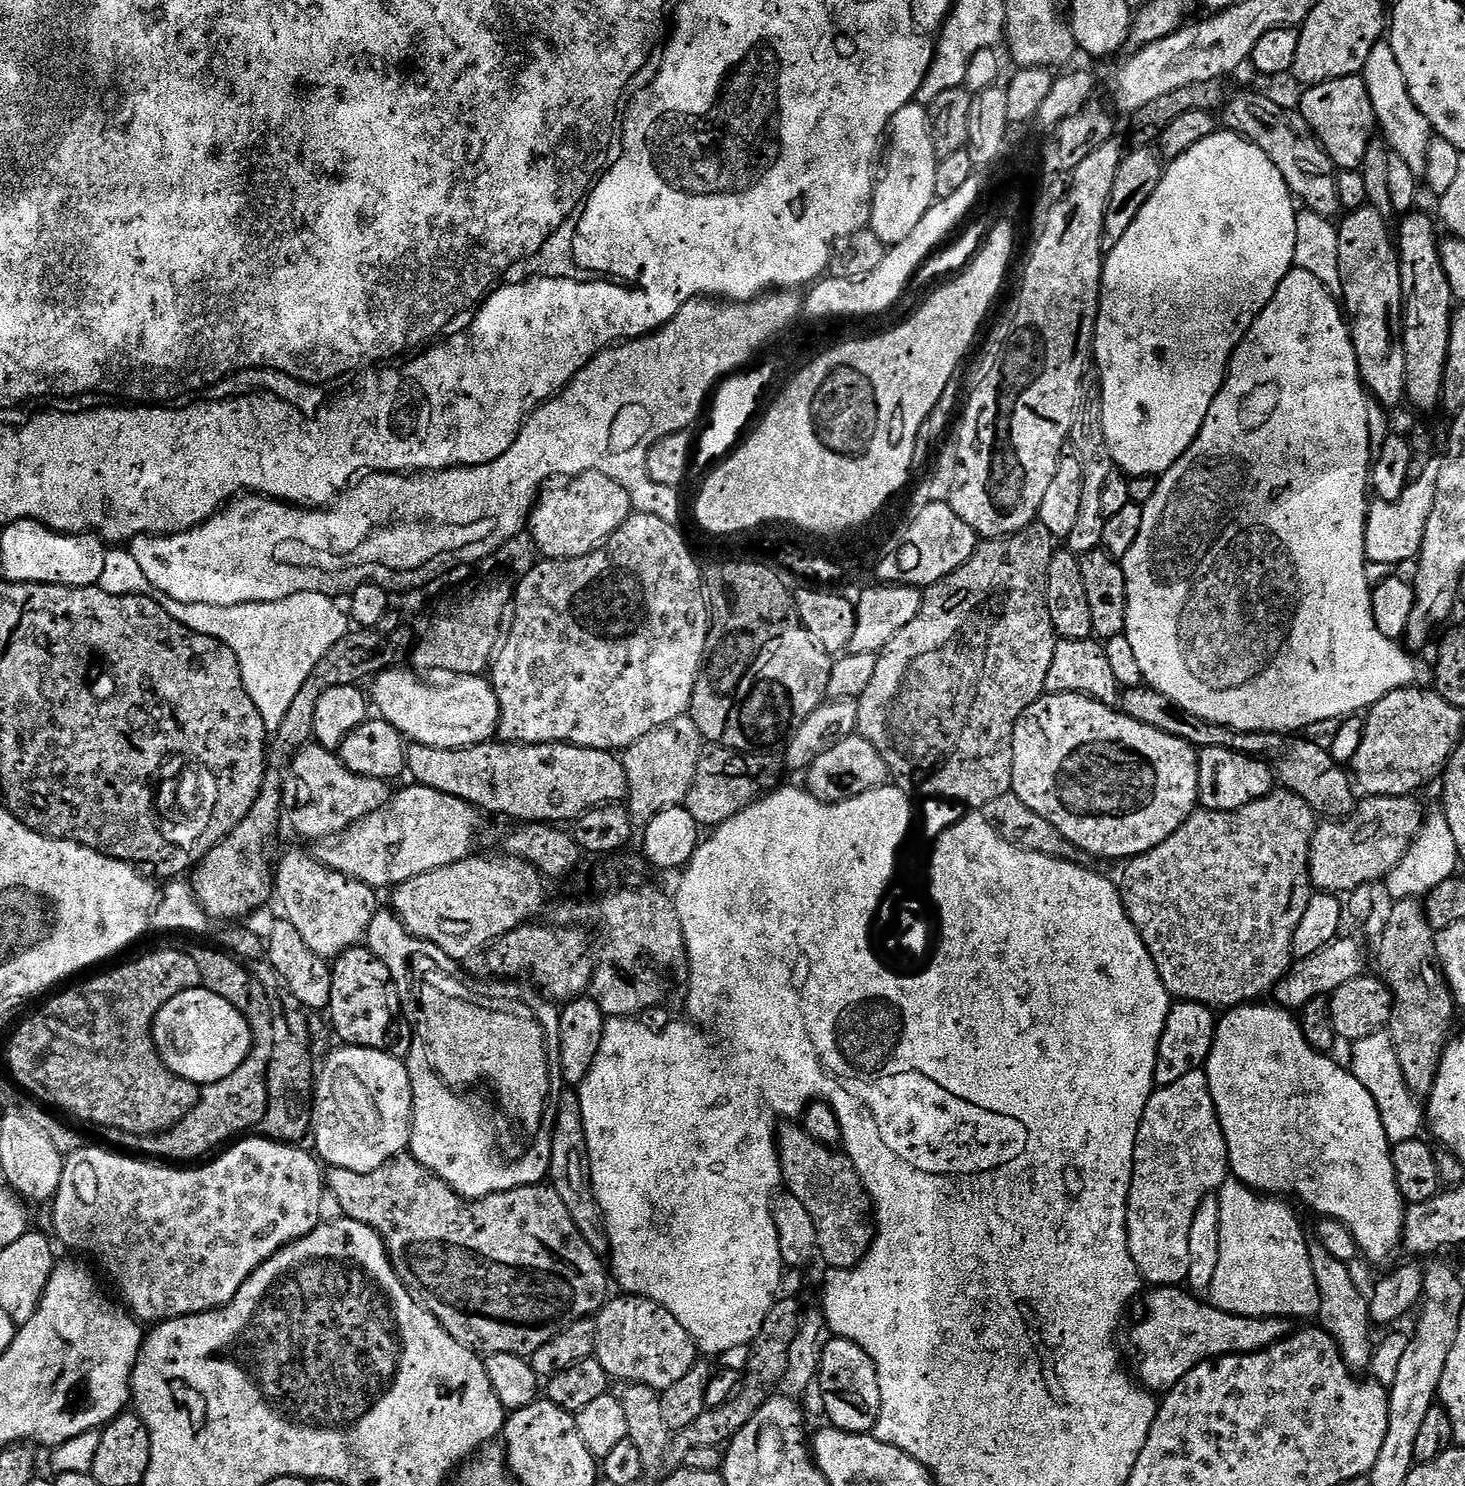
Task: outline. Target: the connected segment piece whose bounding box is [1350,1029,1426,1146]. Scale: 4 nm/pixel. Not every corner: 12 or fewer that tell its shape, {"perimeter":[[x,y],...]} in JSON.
{"perimeter":[[1389,1029],[1353,1043],[1350,1070],[1370,1090],[1389,1145],[1421,1135]]}

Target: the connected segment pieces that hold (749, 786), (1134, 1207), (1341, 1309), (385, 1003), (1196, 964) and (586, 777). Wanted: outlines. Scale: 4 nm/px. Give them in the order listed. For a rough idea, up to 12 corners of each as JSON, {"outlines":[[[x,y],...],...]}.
{"outlines":[[[701,751],[686,801],[715,830],[781,783],[783,759]],[[1208,1073],[1157,1087],[1134,1146],[1128,1249],[1152,1286],[1229,1179]],[[1309,1243],[1319,1327],[1353,1373],[1372,1366],[1368,1296],[1326,1246]],[[367,946],[331,965],[343,1043],[403,1057],[392,1040],[400,992]],[[1197,810],[1123,865],[1169,996],[1259,1001],[1294,963],[1317,813]],[[409,743],[415,783],[549,826],[627,797],[619,755]]]}

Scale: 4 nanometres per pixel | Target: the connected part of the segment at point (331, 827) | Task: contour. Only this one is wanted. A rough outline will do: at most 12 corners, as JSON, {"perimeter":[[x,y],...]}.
{"perimeter":[[309,742],[284,777],[286,820],[311,842],[383,808],[389,785]]}

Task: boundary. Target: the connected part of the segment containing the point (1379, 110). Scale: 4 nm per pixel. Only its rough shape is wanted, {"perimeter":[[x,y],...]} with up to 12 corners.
{"perimeter":[[1391,43],[1362,73],[1392,155],[1424,178],[1434,133]]}

